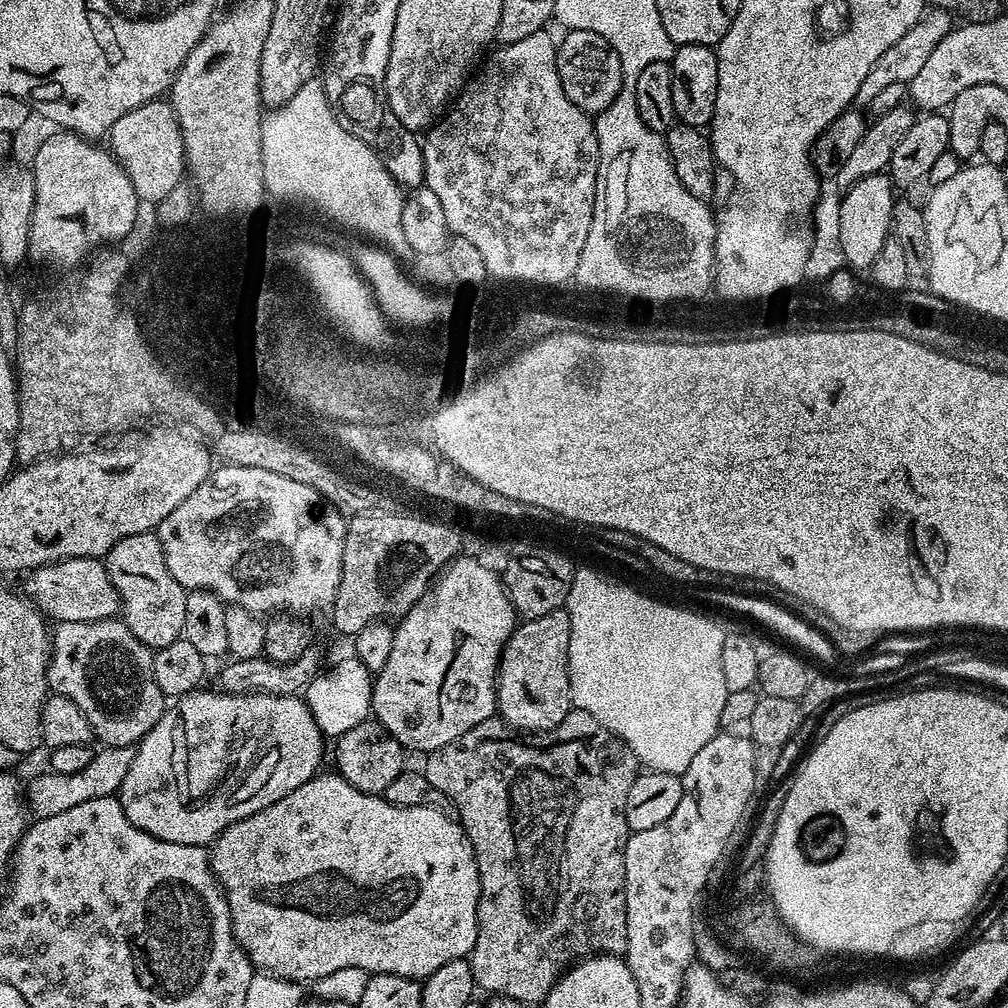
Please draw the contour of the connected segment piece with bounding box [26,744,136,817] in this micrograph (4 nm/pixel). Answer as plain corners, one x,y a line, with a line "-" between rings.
133,745
110,748
101,747
91,762
78,770
78,774
58,774
51,770
44,770
41,776
33,778
26,784
26,800
36,811
37,817
62,814
62,810
70,810
81,802
90,802
90,798
102,798
103,796
116,796
120,791
122,782
126,778
126,770
130,770
130,762
134,762
136,749

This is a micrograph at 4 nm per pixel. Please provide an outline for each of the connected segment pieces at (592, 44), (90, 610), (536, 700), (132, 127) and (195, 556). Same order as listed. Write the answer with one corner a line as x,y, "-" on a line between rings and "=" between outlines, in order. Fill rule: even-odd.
568,30
563,33
564,41
559,41
556,49
556,65
558,66
558,78
562,78
562,90
566,90
566,98
578,105
583,112
597,114
606,112
614,102
623,86
622,62
615,52
614,46
602,38
602,34
594,34
590,30
=
71,556
69,560
57,560
50,564
43,564
40,568
31,569
27,576
27,599
31,600
45,617
53,621
111,620
121,611
120,595
116,593
116,587
110,582
103,559
=
555,608
553,612
542,614
536,620
525,619
517,623
512,636
504,643
504,652
500,655
500,667
498,669
498,679
496,682
496,706
499,719
504,719
506,723
513,724
516,728
521,728
524,732
548,732
551,728
556,728
568,716
568,711
573,711
572,687
568,677
568,647
570,646
570,618
564,608
=
164,100
160,108
164,112
156,112
156,116
148,116
150,103
135,107
127,111
122,118
114,122
112,132
128,132
128,159
123,159
123,165
131,178
135,193
140,200
160,202
172,188
181,183
185,173
184,143
181,138
180,123
177,121
176,112
169,101
-
140,148
144,148
144,160
140,160
=
231,462
224,466
209,472
202,486
186,498
184,505
170,510
160,523
158,537
170,574
186,590
211,589
224,602
241,599
241,606
249,608
252,614
276,612
279,608
288,612
331,609
344,565
344,539
348,529
345,517
335,507
326,506
321,495
304,482
254,466

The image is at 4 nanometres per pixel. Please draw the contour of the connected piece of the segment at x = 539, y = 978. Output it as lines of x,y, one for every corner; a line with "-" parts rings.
591,718
585,719
584,732
572,736
569,740
560,740
549,748
539,748
536,744
523,744
520,740
511,740
508,736
499,736
485,722
474,726
466,734
459,736
454,742
436,749
427,757
422,765
424,777
428,784
434,786
447,798
449,805
456,808
455,815
463,828
468,841
476,855
476,865
480,875
480,901
476,915
476,937
468,965
472,971
475,987
492,996
505,996
517,1000
525,1006
543,1005
548,992
556,985
556,981
572,967
573,964
597,954
624,954
628,951
626,942
626,894
624,879
626,878
626,842
630,835
626,822
626,794
630,794
630,786
634,786
638,775
638,761
630,746
624,743
613,732

